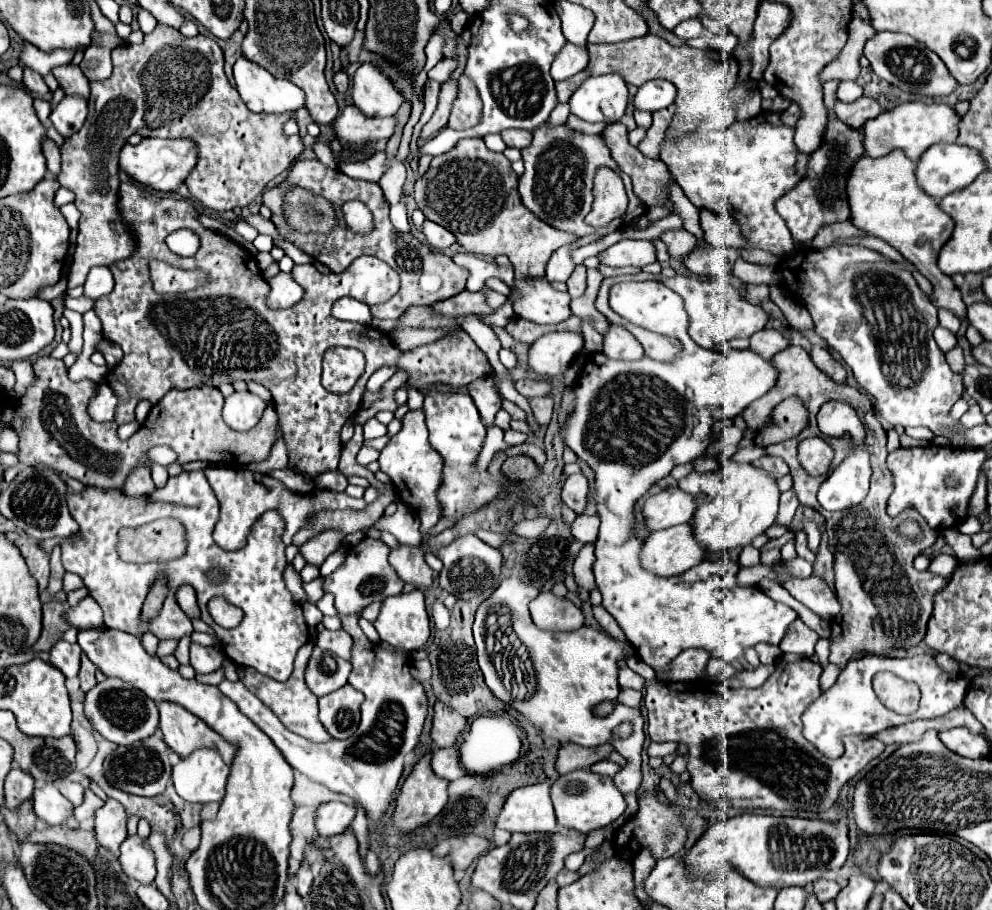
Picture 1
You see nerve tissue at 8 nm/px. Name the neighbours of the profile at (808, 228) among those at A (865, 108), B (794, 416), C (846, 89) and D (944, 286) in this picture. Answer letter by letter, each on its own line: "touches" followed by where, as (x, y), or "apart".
A: touches (842, 120)
B: apart
C: touches (836, 90)
D: touches (847, 185)

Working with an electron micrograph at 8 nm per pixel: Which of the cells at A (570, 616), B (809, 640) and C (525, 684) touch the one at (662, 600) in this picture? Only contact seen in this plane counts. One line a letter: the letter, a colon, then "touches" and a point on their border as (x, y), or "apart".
A: apart
B: touches (786, 630)
C: touches (631, 646)

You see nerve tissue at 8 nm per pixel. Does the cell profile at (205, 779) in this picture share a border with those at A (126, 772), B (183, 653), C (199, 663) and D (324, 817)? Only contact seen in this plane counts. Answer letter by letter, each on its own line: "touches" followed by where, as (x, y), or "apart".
A: touches (171, 773)
B: apart
C: apart
D: apart

